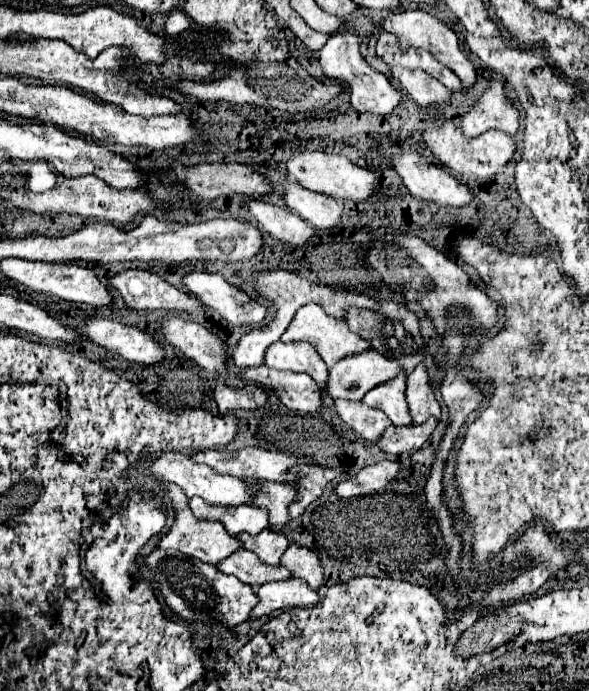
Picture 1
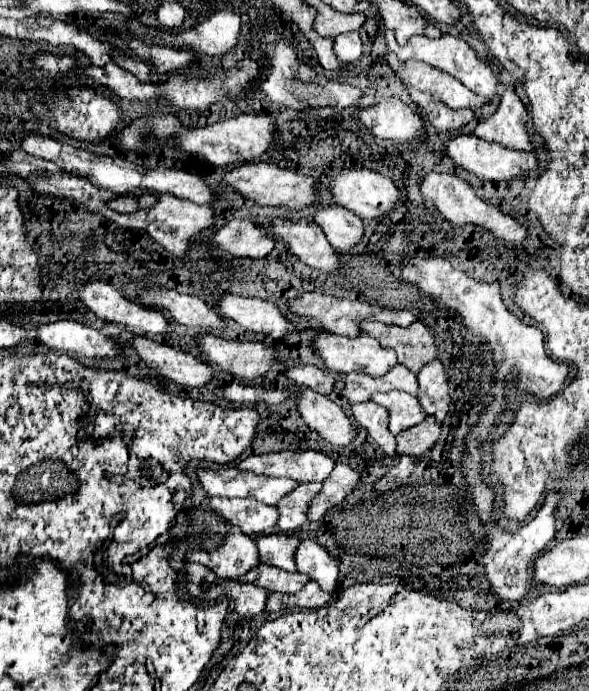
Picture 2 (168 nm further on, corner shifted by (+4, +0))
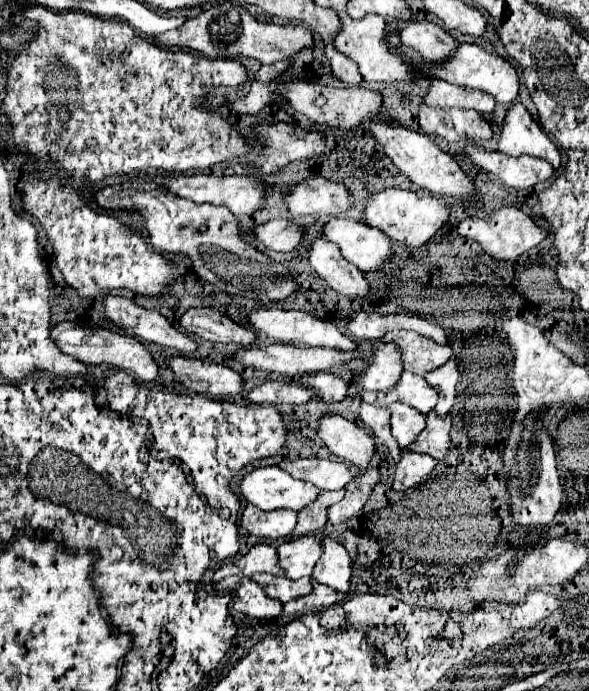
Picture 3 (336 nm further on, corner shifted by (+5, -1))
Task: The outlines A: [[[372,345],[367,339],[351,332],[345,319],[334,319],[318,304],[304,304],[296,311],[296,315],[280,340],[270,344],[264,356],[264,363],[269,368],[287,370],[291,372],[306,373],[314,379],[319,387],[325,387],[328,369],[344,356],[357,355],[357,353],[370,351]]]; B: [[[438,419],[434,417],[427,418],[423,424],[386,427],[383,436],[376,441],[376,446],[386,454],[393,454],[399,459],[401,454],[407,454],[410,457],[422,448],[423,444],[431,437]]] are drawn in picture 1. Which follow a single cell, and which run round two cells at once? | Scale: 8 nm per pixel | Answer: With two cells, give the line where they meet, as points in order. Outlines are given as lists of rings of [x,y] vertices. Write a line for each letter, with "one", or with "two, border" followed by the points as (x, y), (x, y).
A: two, border (280, 341), (303, 340), (310, 343), (328, 368)
B: one

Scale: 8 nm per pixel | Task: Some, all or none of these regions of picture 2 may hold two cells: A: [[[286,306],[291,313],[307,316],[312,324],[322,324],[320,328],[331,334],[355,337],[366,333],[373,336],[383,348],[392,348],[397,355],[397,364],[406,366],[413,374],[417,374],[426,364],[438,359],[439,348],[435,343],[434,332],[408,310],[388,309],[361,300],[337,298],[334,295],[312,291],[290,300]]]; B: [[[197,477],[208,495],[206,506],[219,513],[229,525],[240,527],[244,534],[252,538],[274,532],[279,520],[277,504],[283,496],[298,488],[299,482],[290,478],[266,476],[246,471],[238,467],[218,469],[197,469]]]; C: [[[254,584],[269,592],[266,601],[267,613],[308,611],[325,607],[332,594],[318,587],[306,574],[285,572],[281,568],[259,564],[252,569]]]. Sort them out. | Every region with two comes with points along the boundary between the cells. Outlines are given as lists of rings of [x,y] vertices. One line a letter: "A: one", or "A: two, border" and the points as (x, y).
A: two, border (417, 320), (414, 320), (409, 325), (401, 326), (367, 319), (360, 324), (363, 332)
B: two, border (208, 497), (250, 497), (276, 507)
C: two, border (310, 578), (294, 593), (280, 593), (278, 591), (271, 591), (269, 593)

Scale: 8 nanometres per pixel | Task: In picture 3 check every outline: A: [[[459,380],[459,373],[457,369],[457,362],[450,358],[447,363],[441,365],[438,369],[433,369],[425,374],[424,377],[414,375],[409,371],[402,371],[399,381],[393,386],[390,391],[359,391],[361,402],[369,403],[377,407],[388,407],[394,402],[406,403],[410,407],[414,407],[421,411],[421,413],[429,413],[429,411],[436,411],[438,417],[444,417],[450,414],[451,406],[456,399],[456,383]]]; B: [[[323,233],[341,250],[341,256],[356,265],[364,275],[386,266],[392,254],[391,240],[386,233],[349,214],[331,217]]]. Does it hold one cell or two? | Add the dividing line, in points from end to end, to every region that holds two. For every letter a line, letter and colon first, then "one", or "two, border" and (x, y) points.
A: two, border (424, 377), (437, 394), (434, 409)
B: one

